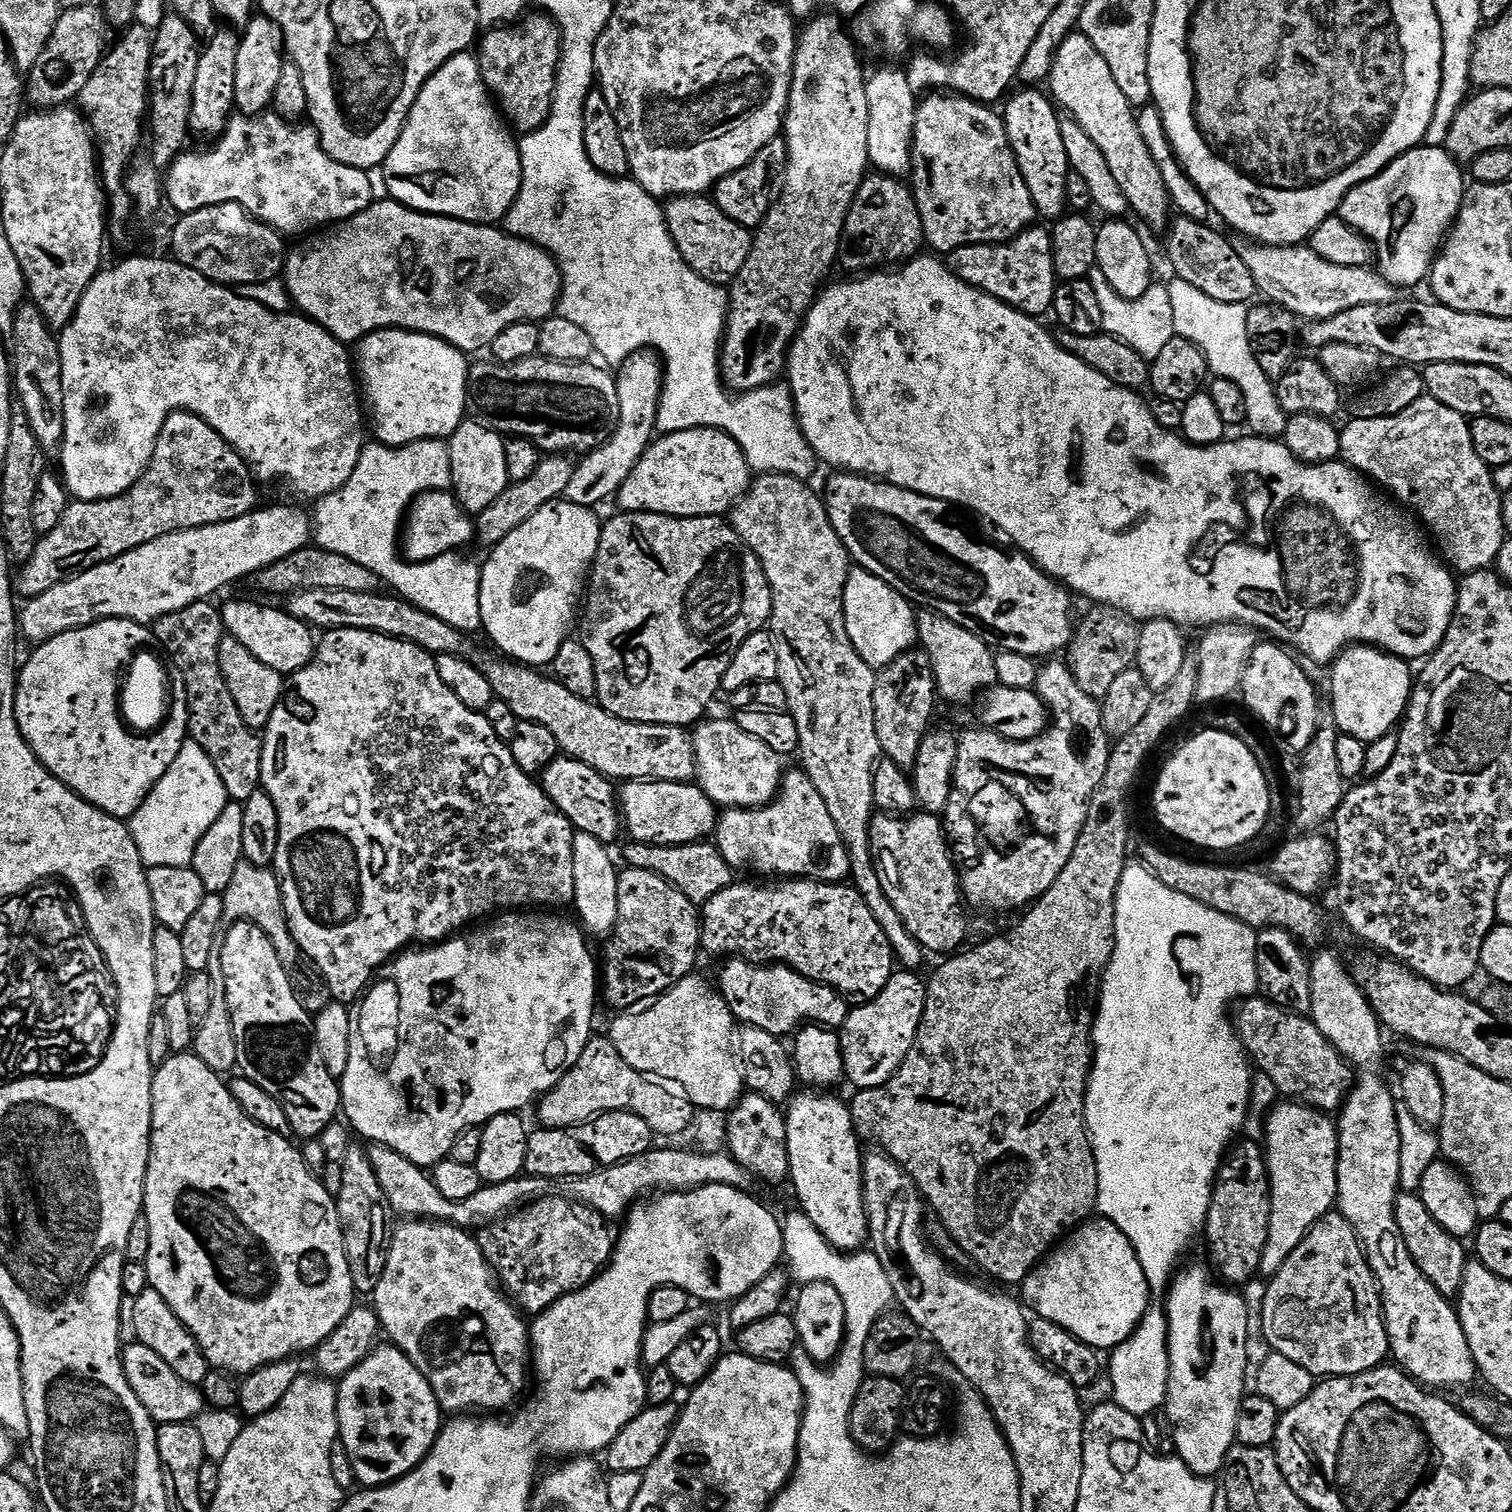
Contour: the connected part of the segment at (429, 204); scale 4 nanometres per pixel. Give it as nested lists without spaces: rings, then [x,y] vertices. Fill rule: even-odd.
[[[471,51],[460,52],[447,60],[424,83],[398,142],[394,142],[390,154],[384,159],[383,172],[387,195],[415,212],[489,226],[499,225],[507,217],[522,186],[520,145],[492,93],[485,86],[479,59]]]

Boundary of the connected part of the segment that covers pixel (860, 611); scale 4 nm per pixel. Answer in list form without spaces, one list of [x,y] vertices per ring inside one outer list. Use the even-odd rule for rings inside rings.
[[[853,567],[848,573],[846,590],[844,591],[844,617],[846,618],[846,634],[850,634],[850,642],[854,650],[874,670],[890,666],[894,658],[904,652],[911,652],[917,647],[916,617],[913,605],[906,597],[898,594],[882,578],[870,574],[865,568]]]

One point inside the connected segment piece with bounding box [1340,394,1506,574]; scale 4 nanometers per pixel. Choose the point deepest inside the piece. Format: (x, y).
(1424, 455)

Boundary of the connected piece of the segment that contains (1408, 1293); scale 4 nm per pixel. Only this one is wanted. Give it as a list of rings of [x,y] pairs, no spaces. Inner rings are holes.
[[[1325,950],[1317,951],[1310,960],[1312,965],[1312,973],[1310,974],[1310,982],[1312,983],[1310,986],[1310,1006],[1312,1007],[1312,1011],[1310,1013],[1310,1018],[1316,1023],[1318,1030],[1322,1030],[1324,1037],[1344,1055],[1345,1060],[1352,1065],[1353,1069],[1358,1070],[1358,1075],[1355,1077],[1352,1085],[1352,1093],[1349,1094],[1347,1100],[1344,1101],[1343,1109],[1338,1116],[1340,1154],[1338,1156],[1338,1190],[1336,1191],[1335,1207],[1346,1217],[1346,1219],[1348,1219],[1350,1226],[1354,1226],[1354,1230],[1359,1234],[1360,1242],[1364,1245],[1364,1250],[1368,1258],[1368,1265],[1372,1267],[1372,1273],[1376,1276],[1376,1283],[1379,1287],[1384,1306],[1384,1324],[1388,1328],[1388,1346],[1391,1359],[1395,1361],[1403,1371],[1407,1372],[1413,1380],[1419,1382],[1421,1385],[1427,1386],[1429,1389],[1444,1390],[1440,1388],[1460,1388],[1463,1384],[1470,1383],[1472,1379],[1475,1381],[1478,1376],[1476,1363],[1470,1354],[1470,1346],[1466,1342],[1466,1334],[1460,1325],[1460,1317],[1457,1316],[1456,1309],[1450,1303],[1449,1297],[1443,1296],[1437,1288],[1430,1286],[1430,1282],[1424,1277],[1422,1270],[1418,1270],[1414,1258],[1410,1258],[1410,1250],[1406,1250],[1406,1242],[1402,1238],[1402,1230],[1398,1228],[1398,1222],[1396,1221],[1396,1198],[1401,1195],[1400,1171],[1402,1170],[1402,1138],[1400,1137],[1400,1131],[1398,1130],[1397,1097],[1392,1097],[1392,1092],[1388,1089],[1387,1082],[1380,1077],[1379,1072],[1380,1059],[1384,1056],[1384,1036],[1386,1037],[1386,1032],[1380,1023],[1380,1019],[1374,1014],[1372,1004],[1364,997],[1363,990],[1358,987],[1356,979],[1352,977],[1349,965],[1347,963],[1344,965],[1334,953],[1324,951]]]

